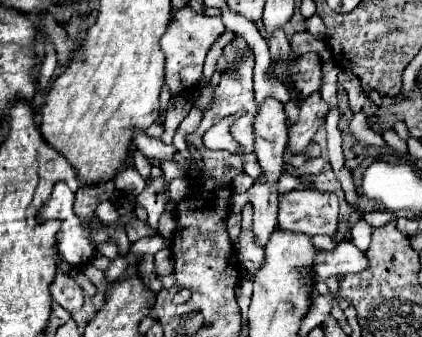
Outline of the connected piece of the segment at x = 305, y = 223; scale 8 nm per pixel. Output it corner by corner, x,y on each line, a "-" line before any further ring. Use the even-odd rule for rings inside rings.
291,190
279,194
277,224
281,230
297,234
337,234
337,196
319,190

